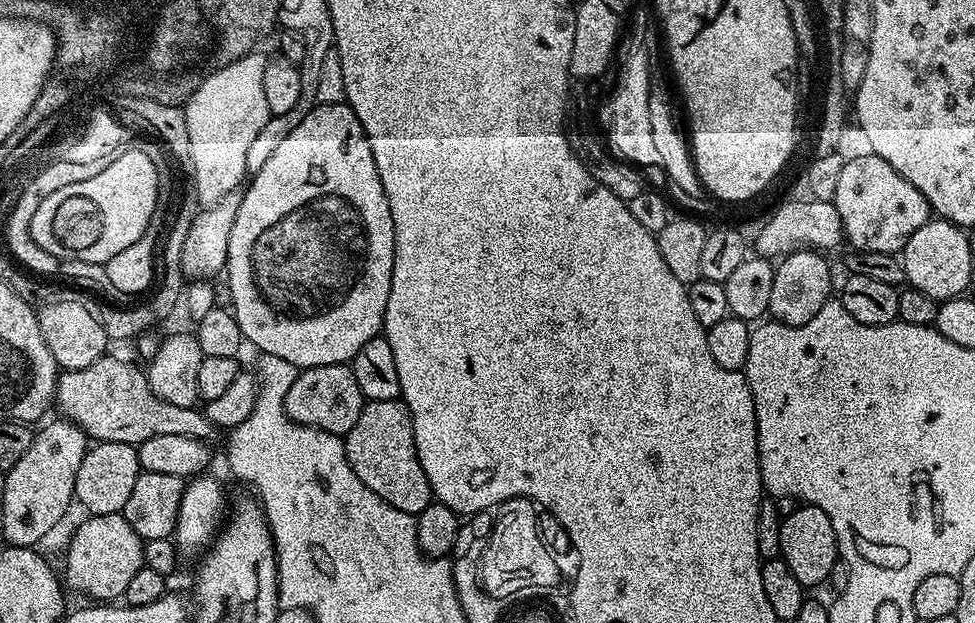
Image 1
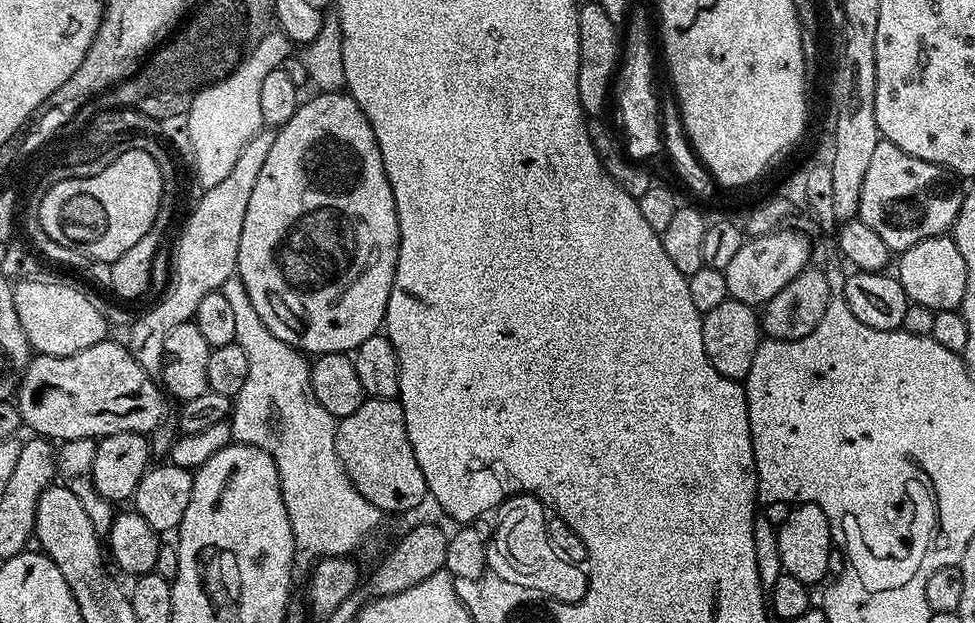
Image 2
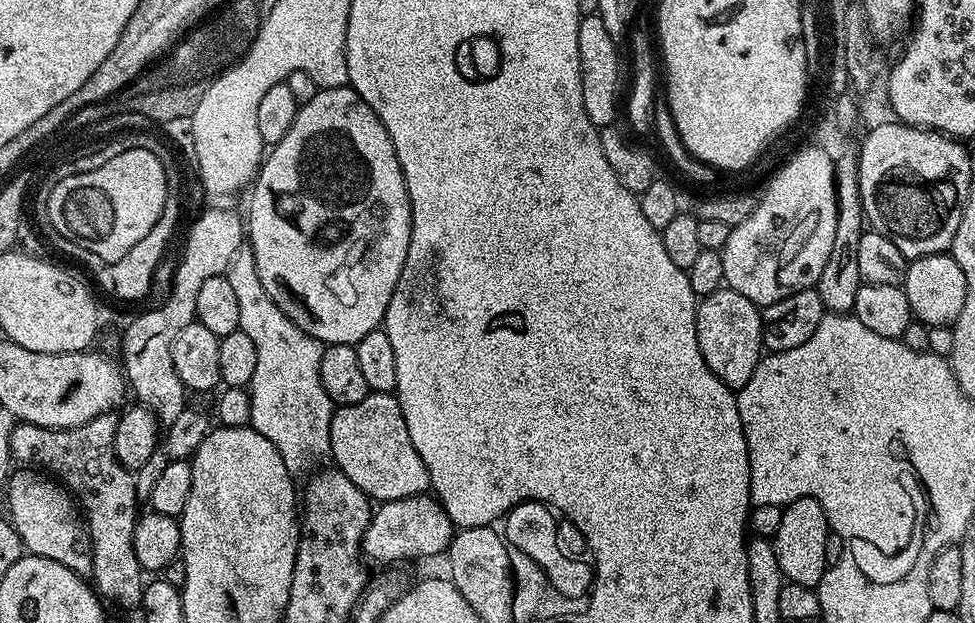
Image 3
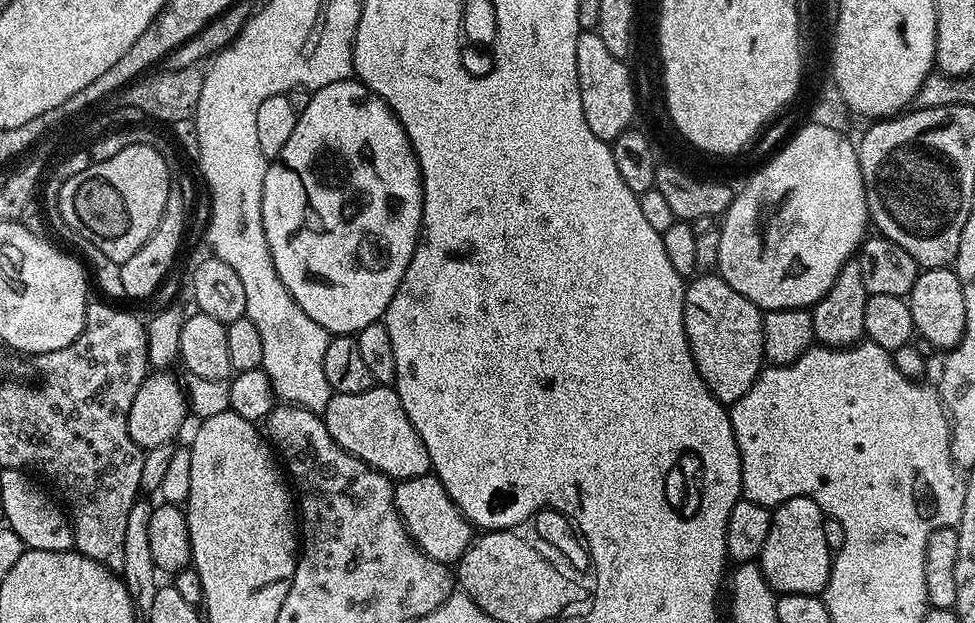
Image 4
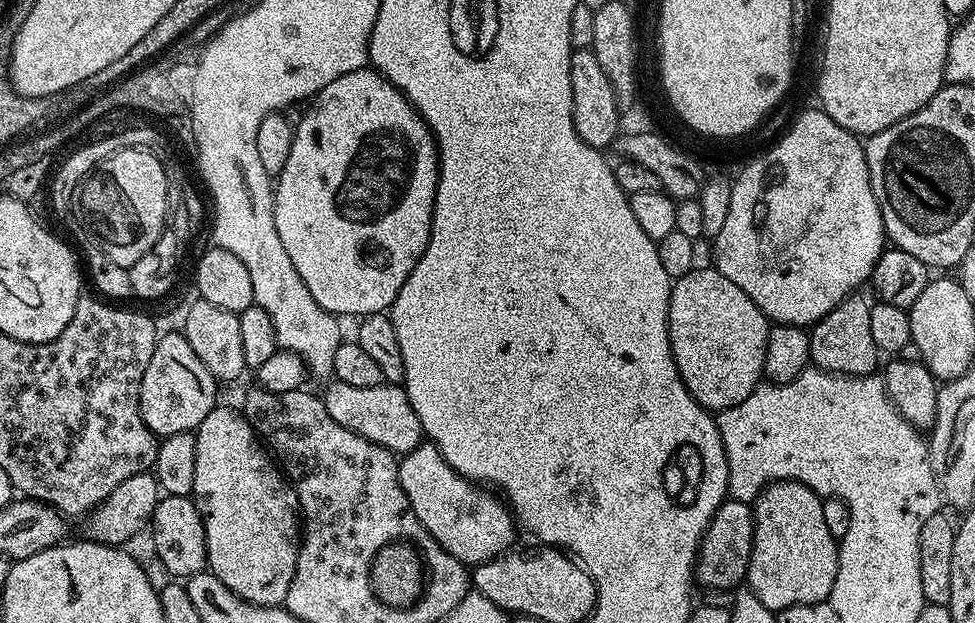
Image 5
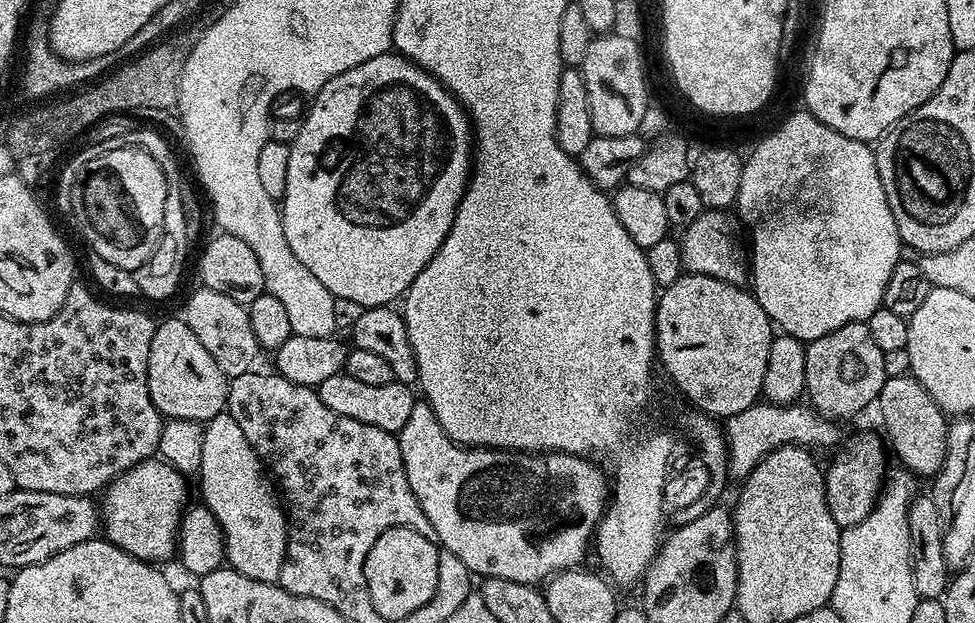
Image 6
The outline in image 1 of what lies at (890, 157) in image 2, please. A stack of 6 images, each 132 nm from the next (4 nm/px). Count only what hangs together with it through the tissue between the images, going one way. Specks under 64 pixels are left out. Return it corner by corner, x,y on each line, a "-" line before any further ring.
871,154
845,159
834,203
842,218
845,241
852,243
857,252
899,253
910,234
930,218
928,202
922,193
906,182
890,162

